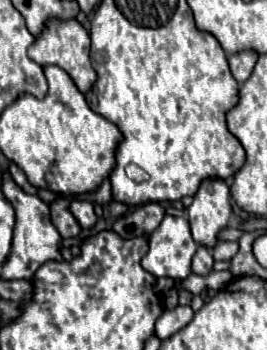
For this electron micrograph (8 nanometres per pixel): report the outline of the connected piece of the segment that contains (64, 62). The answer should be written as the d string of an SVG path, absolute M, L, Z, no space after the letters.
M50 20L50 22L46 24L44 34L42 34L40 38L36 38L34 46L28 50L30 58L32 58L36 64L40 64L40 66L50 66L50 64L54 64L54 66L60 66L62 70L66 70L66 74L74 80L76 88L78 88L82 94L86 94L86 92L92 88L94 80L96 80L96 72L94 72L94 68L92 68L92 64L90 64L88 52L90 52L90 36L88 36L88 32L84 30L84 26L82 26L78 20L68 20L68 22Z

